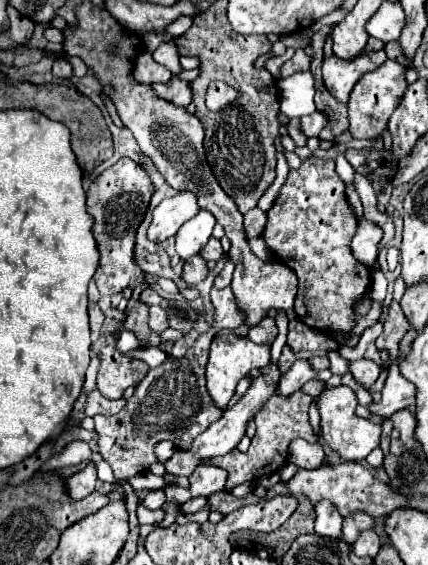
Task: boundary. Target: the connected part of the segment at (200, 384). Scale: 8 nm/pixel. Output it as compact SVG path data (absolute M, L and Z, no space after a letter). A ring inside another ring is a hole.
M212 288L210 296L216 310L212 328L196 340L196 344L188 350L188 354L184 358L166 358L162 366L148 370L144 380L138 384L134 396L118 414L94 416L96 430L100 434L98 452L110 464L118 480L146 472L150 464L156 462L154 456L156 442L170 440L174 442L176 448L188 450L190 444L194 442L194 436L202 434L214 420L218 420L224 414L224 410L218 410L218 406L214 406L214 400L206 390L204 372L208 362L208 348L218 330L222 328L234 330L242 324L242 310L238 310L238 304L234 302L234 292L230 288L224 290ZM168 400L194 400L194 404L170 404Z

